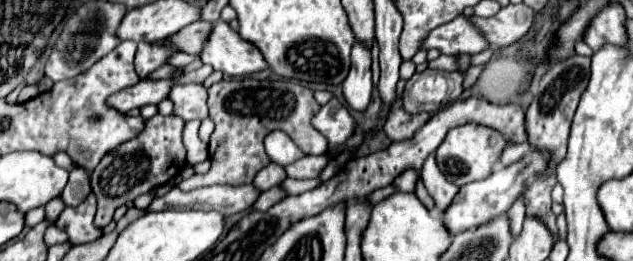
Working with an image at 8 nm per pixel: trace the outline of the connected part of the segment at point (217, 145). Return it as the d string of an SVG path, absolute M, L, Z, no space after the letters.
M245 76L241 80L221 80L209 88L209 118L215 122L215 132L211 134L209 154L211 170L205 174L195 174L181 180L177 186L185 192L213 186L213 184L251 184L255 174L267 166L267 154L263 140L271 130L285 132L303 154L325 154L327 138L317 130L311 130L311 114L319 110L309 88L303 88L287 80L257 80Z

